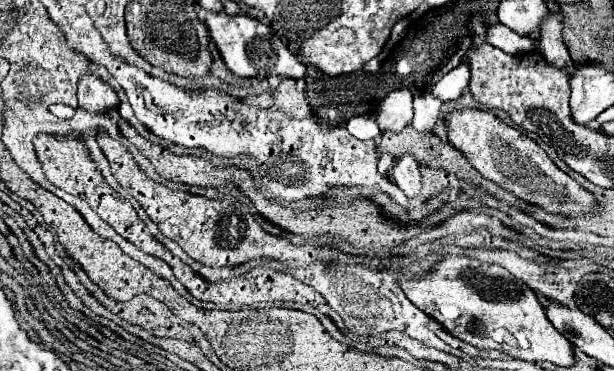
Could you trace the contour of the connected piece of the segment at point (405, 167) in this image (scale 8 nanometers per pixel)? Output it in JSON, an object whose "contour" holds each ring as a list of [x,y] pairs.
{"contour":[[[405,154],[401,158],[395,158],[395,166],[393,166],[391,178],[395,180],[395,184],[409,198],[419,196],[419,190],[421,190],[421,174],[419,174],[419,164],[413,160],[413,156]]]}

